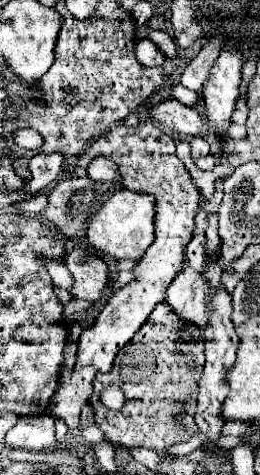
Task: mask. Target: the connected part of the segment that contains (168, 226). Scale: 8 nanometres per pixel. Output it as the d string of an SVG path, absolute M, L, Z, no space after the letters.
M144 120L136 128L128 128L124 124L108 128L104 134L96 136L88 144L82 156L78 156L78 166L86 168L86 164L90 164L100 154L110 156L120 166L122 184L126 188L156 196L156 240L150 244L150 248L134 268L136 280L112 294L108 304L96 318L96 324L92 328L86 328L78 340L78 358L70 380L60 382L50 402L50 410L56 412L56 416L64 418L70 430L80 426L80 410L88 404L88 398L92 394L92 380L96 378L96 374L110 372L118 350L140 330L156 304L164 300L166 288L170 286L180 264L186 258L184 250L192 238L194 216L200 210L200 192L192 184L184 164L176 156L174 140L164 136L164 132L152 122Z

